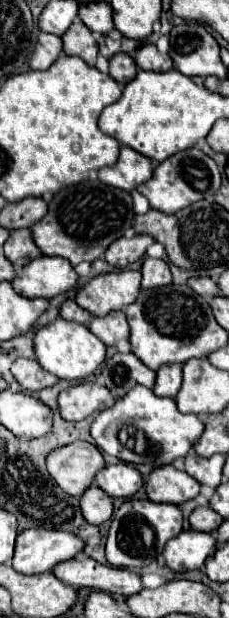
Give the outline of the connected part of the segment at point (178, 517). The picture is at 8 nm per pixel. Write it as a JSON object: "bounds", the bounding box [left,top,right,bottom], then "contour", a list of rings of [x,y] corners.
{"bounds":[107,499,183,569],"contour":[[[149,499],[125,501],[113,513],[107,537],[107,561],[119,569],[145,567],[161,557],[165,543],[181,533],[181,525],[183,525],[181,509],[173,503],[153,503]]]}

